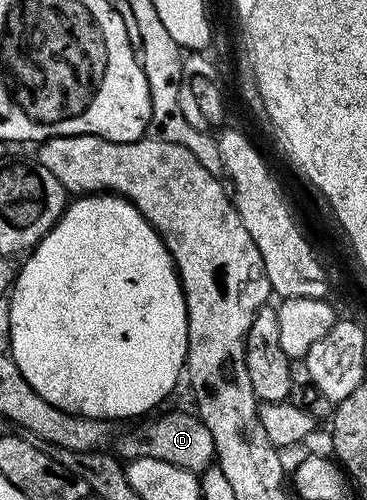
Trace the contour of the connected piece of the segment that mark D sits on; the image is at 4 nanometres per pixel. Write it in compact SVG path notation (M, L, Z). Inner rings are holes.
M171 411L168 415L158 415L151 417L156 419L148 418L143 421L148 423L125 432L120 439L118 436L117 455L120 460L156 459L196 473L206 472L216 462L213 437L209 434L209 429L205 429L198 414L186 415L183 411Z

